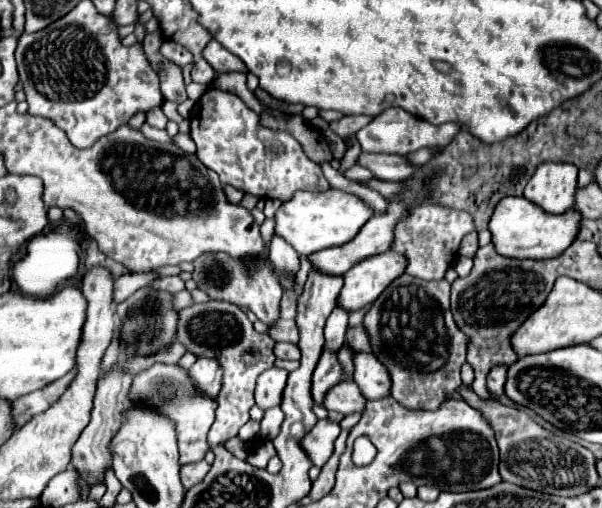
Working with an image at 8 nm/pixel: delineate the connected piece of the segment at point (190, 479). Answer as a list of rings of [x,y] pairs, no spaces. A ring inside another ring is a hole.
[[[198,461],[198,463],[190,463],[190,465],[182,465],[182,485],[186,489],[190,489],[192,485],[198,485],[206,475],[208,475],[208,469],[210,469],[210,463],[206,461]]]

